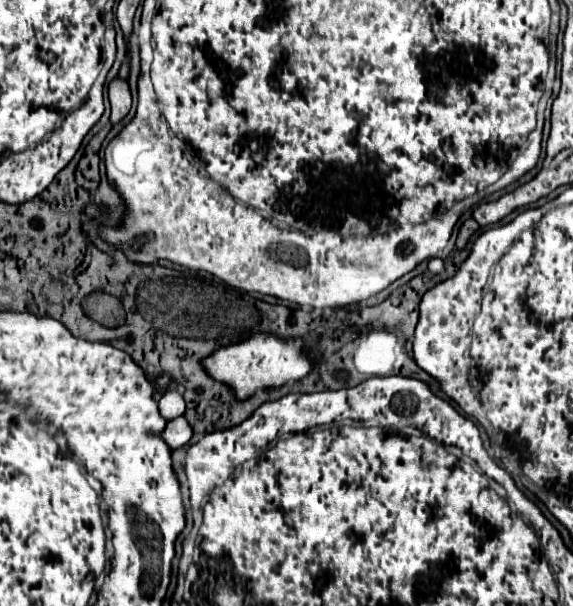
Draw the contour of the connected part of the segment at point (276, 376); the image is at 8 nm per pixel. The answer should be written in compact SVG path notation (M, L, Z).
M258 333L242 343L222 347L210 357L206 357L202 363L206 365L206 371L210 373L212 379L230 385L236 391L236 397L240 399L248 399L260 387L280 387L286 381L302 379L312 367L312 361L308 361L302 353L300 339L282 341L274 335L264 335L264 333Z

